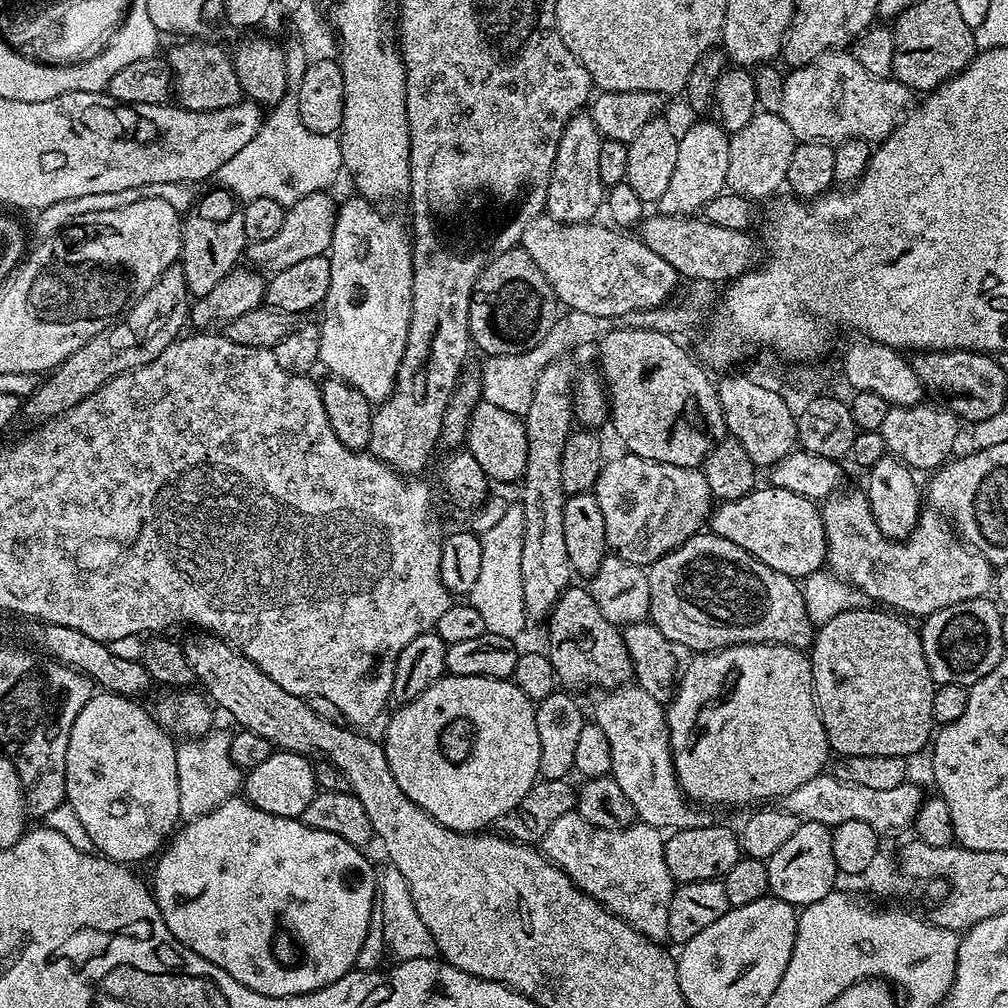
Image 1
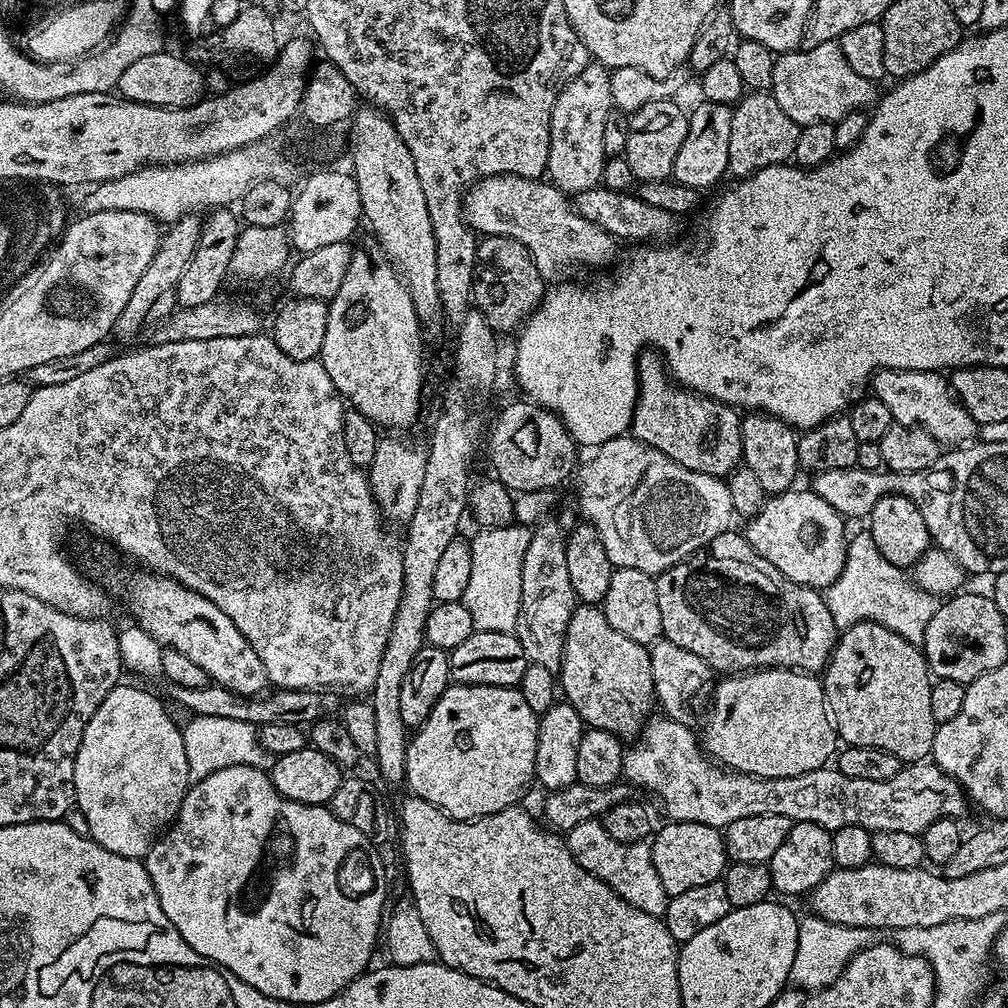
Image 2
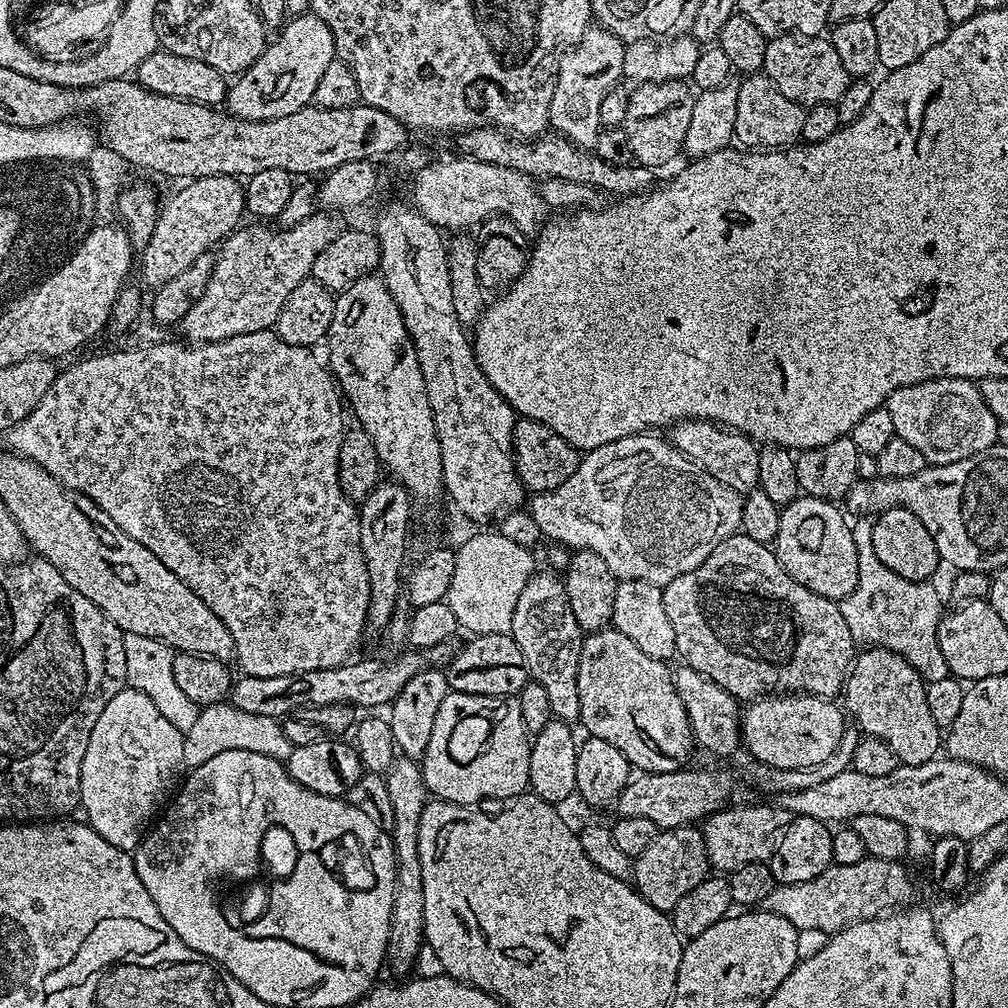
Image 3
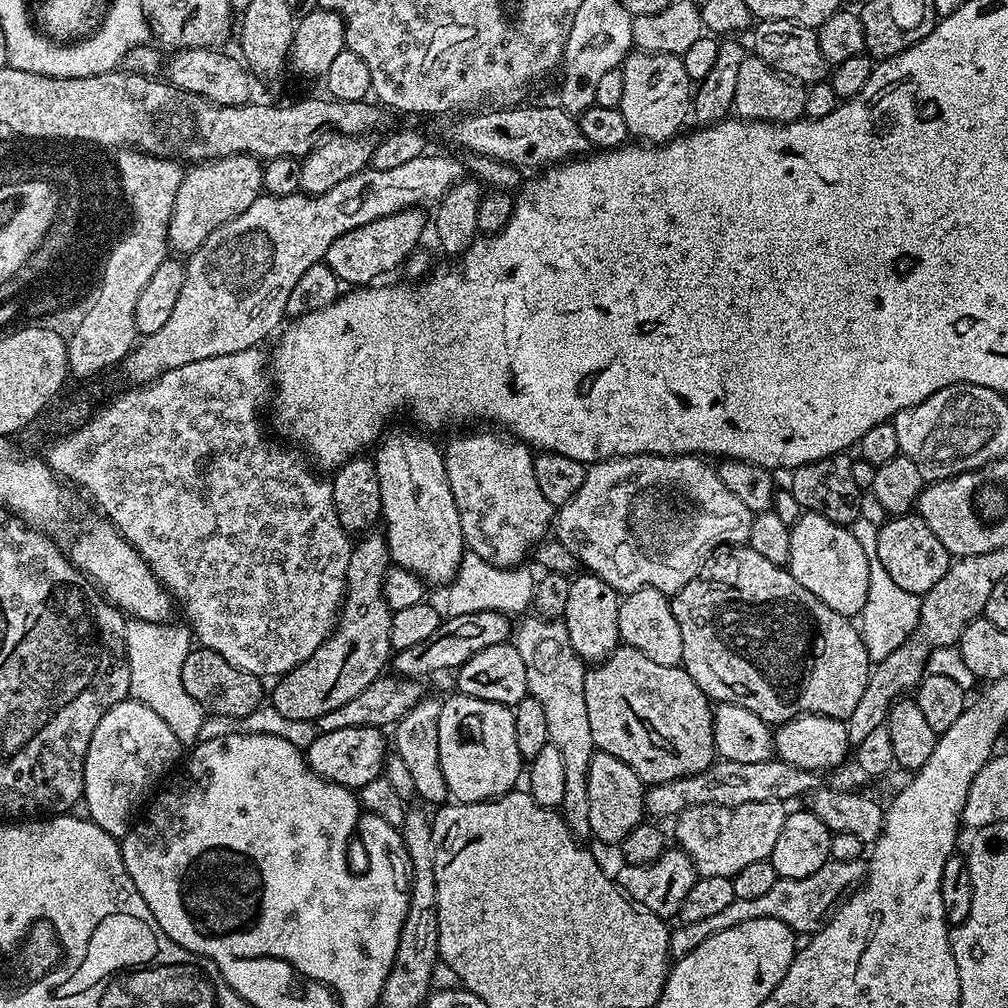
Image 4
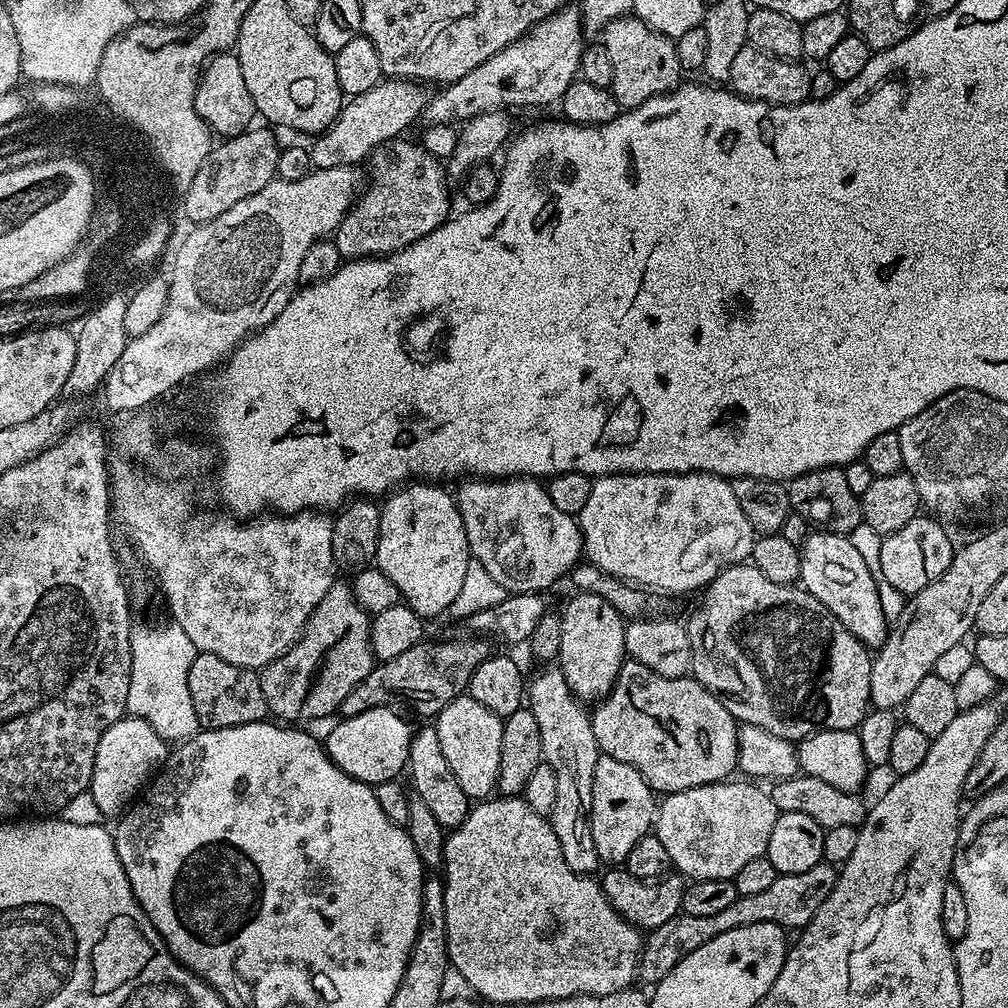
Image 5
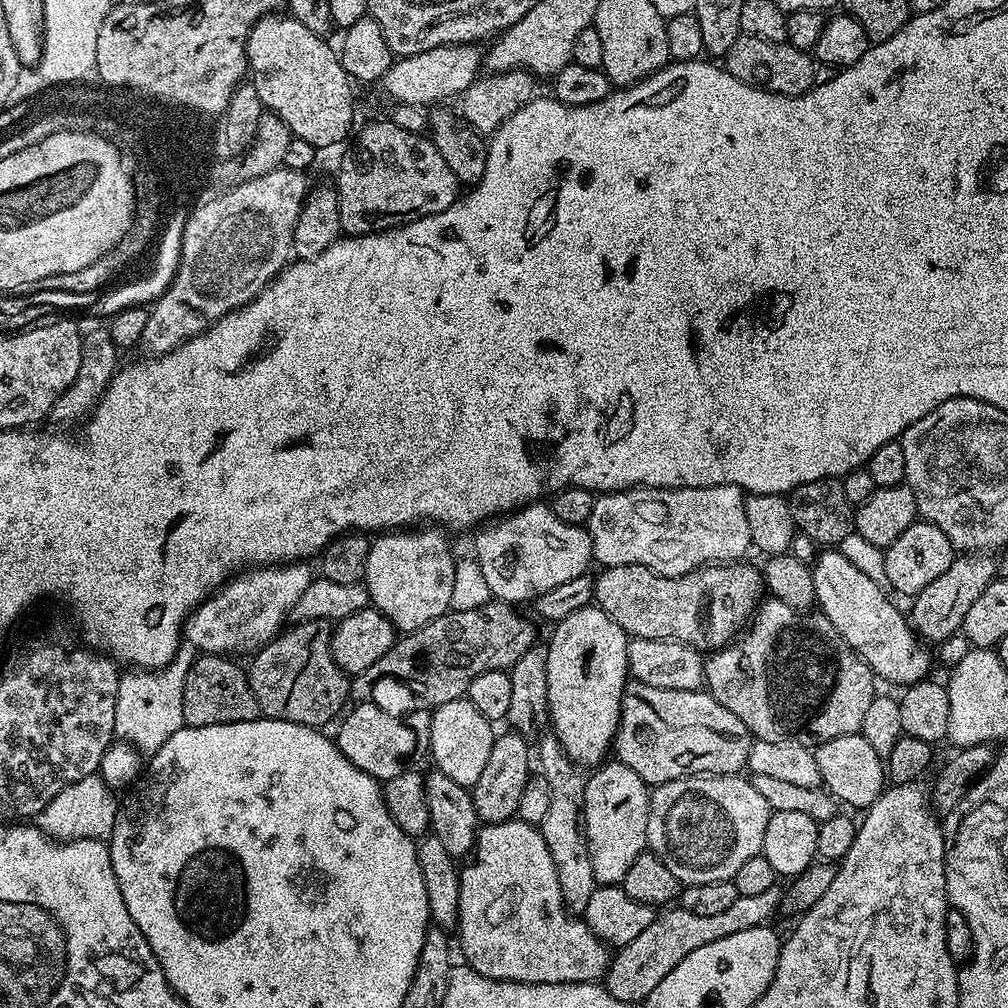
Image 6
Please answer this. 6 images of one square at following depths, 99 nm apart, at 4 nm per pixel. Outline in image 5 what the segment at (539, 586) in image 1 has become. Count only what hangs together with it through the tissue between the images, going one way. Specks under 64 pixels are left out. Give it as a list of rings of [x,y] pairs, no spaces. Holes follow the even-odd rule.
[[[544,666],[536,677],[526,684],[526,706],[538,718],[538,735],[542,738],[542,760],[554,770],[555,797],[552,811],[547,813],[548,821],[552,823],[554,835],[558,837],[558,846],[562,846],[562,858],[566,858],[566,866],[581,874],[595,873],[596,867],[601,867],[598,858],[598,846],[594,846],[592,833],[592,799],[594,798],[594,766],[598,766],[601,750],[594,738],[592,718],[589,709],[570,690],[562,670],[558,666]]]

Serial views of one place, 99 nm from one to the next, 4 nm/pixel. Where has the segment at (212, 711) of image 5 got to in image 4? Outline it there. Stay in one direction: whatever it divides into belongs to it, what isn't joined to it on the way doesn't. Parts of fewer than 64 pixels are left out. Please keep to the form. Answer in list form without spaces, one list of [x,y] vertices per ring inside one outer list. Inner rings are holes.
[[[193,647],[192,652],[182,664],[182,686],[186,686],[186,694],[204,708],[208,716],[221,716],[224,719],[239,722],[265,703],[266,684],[261,677],[250,674],[246,670],[238,670],[238,666],[230,666],[222,654],[209,648]]]

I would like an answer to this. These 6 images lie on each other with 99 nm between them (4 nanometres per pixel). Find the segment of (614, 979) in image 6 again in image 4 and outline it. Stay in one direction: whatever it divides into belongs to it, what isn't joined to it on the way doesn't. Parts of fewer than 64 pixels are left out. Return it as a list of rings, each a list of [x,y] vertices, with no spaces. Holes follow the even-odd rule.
[[[829,858],[822,866],[818,866],[818,870],[814,870],[814,874],[806,874],[806,878],[778,878],[767,894],[761,894],[758,898],[742,898],[730,902],[730,906],[723,908],[719,914],[706,918],[706,922],[677,923],[677,928],[673,927],[670,932],[671,955],[679,958],[690,954],[690,950],[694,950],[694,946],[702,946],[706,938],[714,938],[714,934],[722,934],[722,930],[730,930],[730,926],[738,926],[738,922],[750,922],[754,918],[778,918],[778,922],[786,922],[786,926],[790,926],[797,934],[817,932],[819,928],[824,927],[833,909],[865,879],[865,876],[866,864],[863,859],[854,862],[838,862]]]

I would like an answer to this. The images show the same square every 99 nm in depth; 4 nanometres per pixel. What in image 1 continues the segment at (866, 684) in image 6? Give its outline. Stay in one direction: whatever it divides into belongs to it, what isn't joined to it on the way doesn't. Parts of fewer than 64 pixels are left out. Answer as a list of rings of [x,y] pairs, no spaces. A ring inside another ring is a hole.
[[[701,530],[670,554],[658,558],[647,569],[650,582],[650,622],[670,638],[688,648],[689,653],[719,652],[735,644],[785,644],[801,650],[811,649],[814,625],[807,614],[801,585],[793,577],[770,570],[742,546],[734,546],[710,530]]]

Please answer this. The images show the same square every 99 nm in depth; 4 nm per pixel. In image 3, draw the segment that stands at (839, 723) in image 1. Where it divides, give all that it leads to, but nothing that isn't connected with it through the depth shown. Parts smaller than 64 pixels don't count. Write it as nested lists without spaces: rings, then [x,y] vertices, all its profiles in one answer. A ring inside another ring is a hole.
[[[868,646],[863,651],[853,659],[847,678],[849,685],[856,684],[852,704],[856,707],[859,731],[886,742],[901,765],[922,766],[922,762],[937,759],[942,752],[942,729],[935,724],[926,704],[923,677],[905,657],[888,649]]]

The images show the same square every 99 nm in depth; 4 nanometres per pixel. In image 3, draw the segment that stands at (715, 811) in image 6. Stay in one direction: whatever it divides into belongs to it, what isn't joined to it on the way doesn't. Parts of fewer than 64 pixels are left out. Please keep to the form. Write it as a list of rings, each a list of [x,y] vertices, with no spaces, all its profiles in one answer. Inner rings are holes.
[[[779,803],[752,804],[746,808],[725,807],[712,813],[703,821],[702,831],[706,842],[706,854],[709,865],[717,873],[727,874],[738,870],[738,866],[746,866],[749,862],[771,861],[778,842],[782,842],[782,834],[786,834],[786,826],[790,826],[792,813],[780,807]]]

